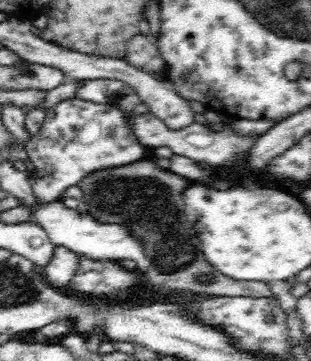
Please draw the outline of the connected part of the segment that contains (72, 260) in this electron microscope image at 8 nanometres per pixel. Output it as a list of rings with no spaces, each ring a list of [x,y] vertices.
[[[57,247],[53,254],[53,260],[44,269],[48,281],[52,285],[59,284],[62,289],[67,289],[73,283],[80,270],[80,258],[79,255],[67,249]]]

